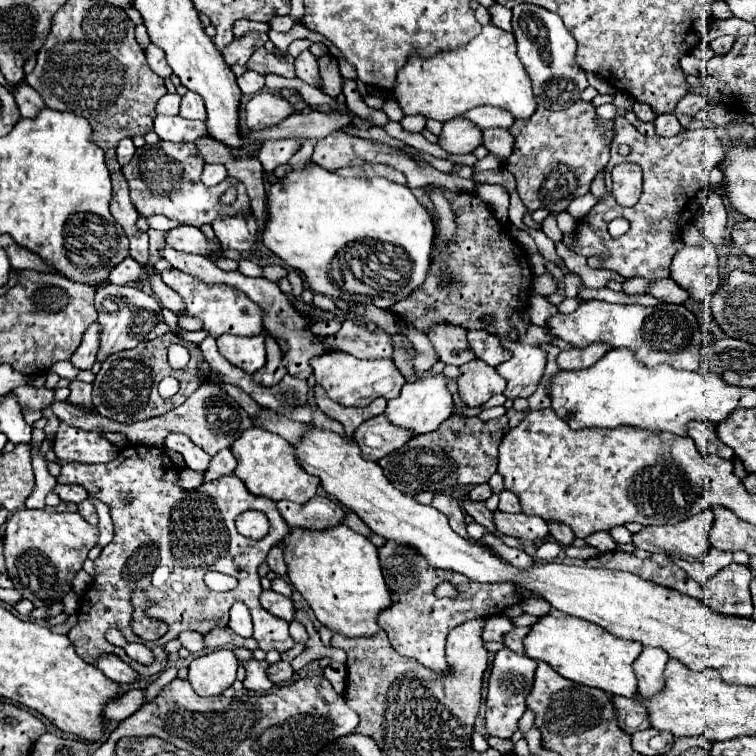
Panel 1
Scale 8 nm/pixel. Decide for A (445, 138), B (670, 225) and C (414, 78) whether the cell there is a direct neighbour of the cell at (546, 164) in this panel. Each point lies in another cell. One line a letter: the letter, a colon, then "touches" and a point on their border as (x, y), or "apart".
A: apart
B: touches (608, 152)
C: touches (527, 117)

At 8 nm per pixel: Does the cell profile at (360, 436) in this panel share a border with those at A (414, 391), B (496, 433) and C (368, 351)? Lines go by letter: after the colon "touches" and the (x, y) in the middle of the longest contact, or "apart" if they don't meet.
A: touches (398, 425)
B: touches (396, 449)
C: apart

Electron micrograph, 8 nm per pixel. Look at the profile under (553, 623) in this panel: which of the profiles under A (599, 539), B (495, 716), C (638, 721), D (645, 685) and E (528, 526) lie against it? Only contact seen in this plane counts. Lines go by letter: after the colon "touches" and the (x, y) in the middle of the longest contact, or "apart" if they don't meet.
A: apart
B: touches (530, 657)
C: touches (624, 696)
D: touches (635, 671)
E: apart

